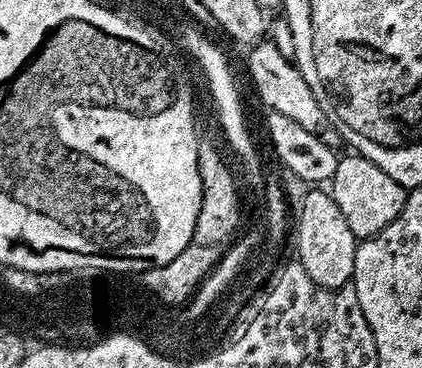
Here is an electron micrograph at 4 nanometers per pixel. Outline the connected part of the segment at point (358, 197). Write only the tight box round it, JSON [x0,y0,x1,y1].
[331,155,406,239]

